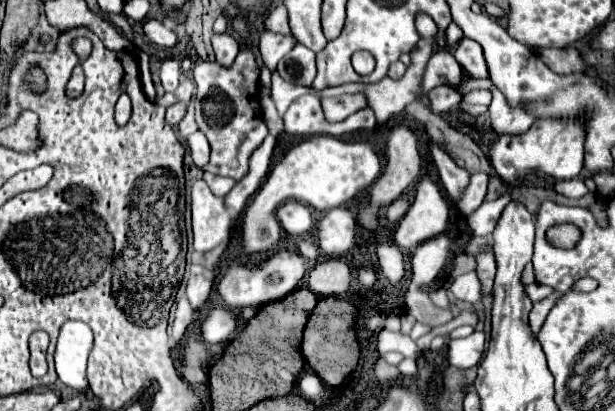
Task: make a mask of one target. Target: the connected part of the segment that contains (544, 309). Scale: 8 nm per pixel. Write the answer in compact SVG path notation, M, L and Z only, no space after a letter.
M554 291L552 295L548 295L546 299L542 299L542 301L536 301L534 303L534 309L532 309L532 313L530 313L530 327L532 327L532 333L536 335L538 333L538 329L542 327L542 321L546 319L546 315L548 315L548 311L556 305L556 301L558 301L558 291Z

